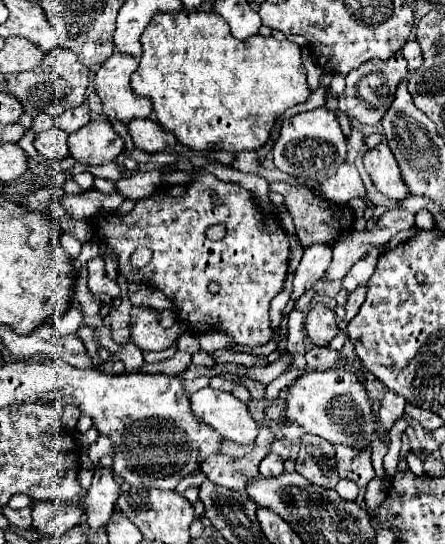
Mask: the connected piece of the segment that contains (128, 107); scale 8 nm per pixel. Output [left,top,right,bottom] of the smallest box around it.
[94,52,152,120]

